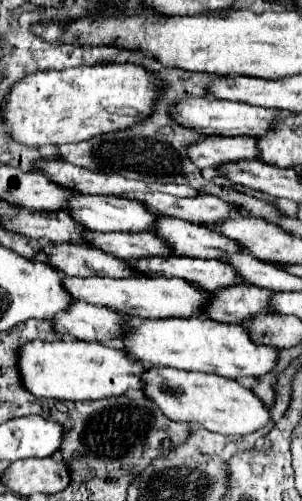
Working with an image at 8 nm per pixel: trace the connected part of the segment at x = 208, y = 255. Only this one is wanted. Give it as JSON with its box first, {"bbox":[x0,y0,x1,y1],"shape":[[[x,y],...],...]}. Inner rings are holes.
{"bbox":[156,217,242,259],"shape":[[[164,217],[160,231],[156,231],[166,243],[176,247],[176,255],[198,259],[224,259],[226,255],[242,253],[242,245],[214,231],[210,225],[188,223],[176,217]]]}

